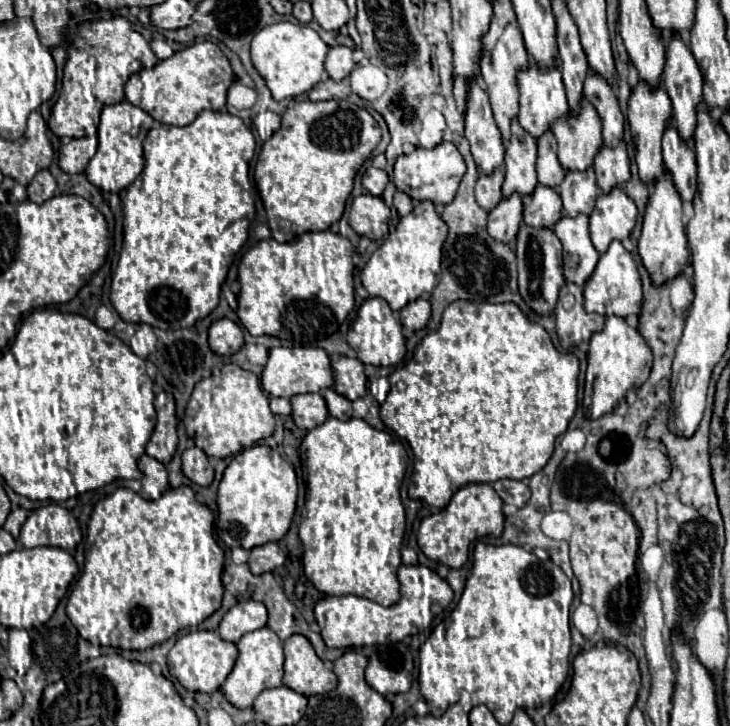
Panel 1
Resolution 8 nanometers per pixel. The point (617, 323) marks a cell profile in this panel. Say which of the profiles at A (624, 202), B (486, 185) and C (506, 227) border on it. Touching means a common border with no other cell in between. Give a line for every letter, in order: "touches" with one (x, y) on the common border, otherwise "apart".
A: apart
B: apart
C: apart

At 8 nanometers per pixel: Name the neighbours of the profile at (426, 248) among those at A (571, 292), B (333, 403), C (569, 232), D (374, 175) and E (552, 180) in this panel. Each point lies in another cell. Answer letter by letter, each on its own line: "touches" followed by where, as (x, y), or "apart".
A: apart
B: apart
C: apart
D: apart
E: apart

